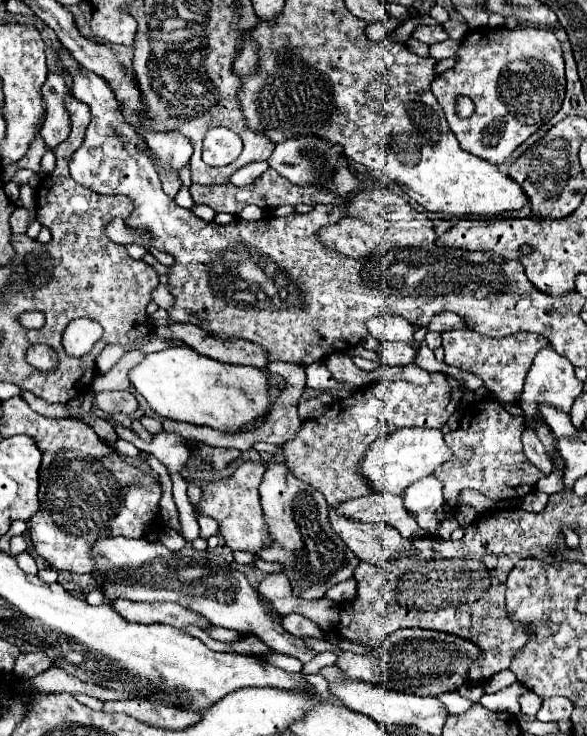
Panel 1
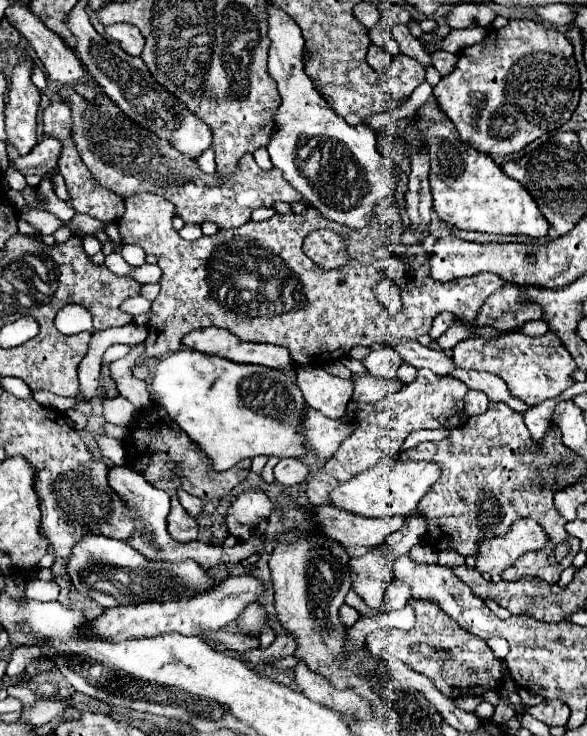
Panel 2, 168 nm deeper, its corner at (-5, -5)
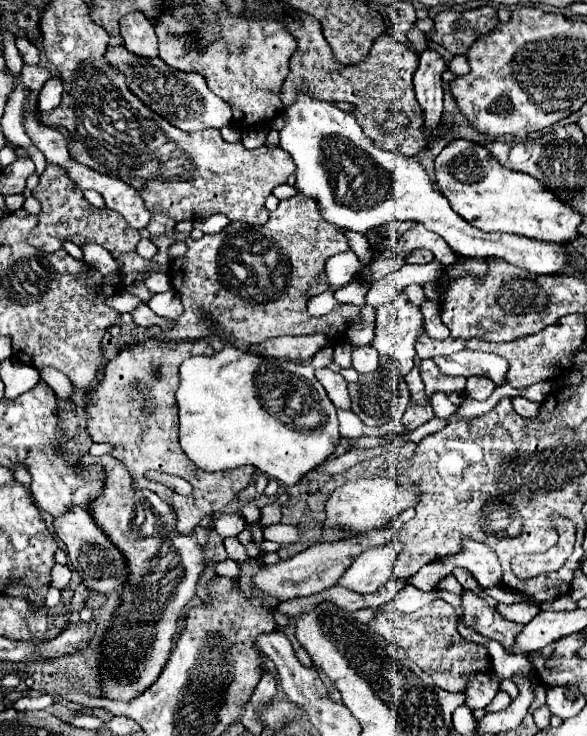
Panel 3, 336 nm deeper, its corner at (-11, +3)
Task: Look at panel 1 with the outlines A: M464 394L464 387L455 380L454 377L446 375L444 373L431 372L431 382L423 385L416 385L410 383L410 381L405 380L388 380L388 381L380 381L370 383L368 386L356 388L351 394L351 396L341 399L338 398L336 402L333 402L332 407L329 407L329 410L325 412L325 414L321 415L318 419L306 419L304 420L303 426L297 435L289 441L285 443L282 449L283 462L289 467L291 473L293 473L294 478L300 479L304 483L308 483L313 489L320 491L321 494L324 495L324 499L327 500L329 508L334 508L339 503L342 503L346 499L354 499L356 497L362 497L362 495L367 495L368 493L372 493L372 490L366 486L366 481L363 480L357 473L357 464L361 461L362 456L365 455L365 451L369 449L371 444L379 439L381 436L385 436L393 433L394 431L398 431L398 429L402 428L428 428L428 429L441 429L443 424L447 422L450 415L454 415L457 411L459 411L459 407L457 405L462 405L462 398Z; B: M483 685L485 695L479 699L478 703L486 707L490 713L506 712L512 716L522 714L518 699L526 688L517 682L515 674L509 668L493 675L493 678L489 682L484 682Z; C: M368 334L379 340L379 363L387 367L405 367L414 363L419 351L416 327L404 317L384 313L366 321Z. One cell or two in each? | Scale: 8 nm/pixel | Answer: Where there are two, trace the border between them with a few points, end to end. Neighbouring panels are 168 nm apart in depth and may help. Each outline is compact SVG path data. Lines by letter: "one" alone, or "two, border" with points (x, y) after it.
A: one
B: two, border (516, 682), (494, 692), (485, 693)
C: two, border (380, 343), (384, 340), (402, 342), (409, 345), (415, 354)

